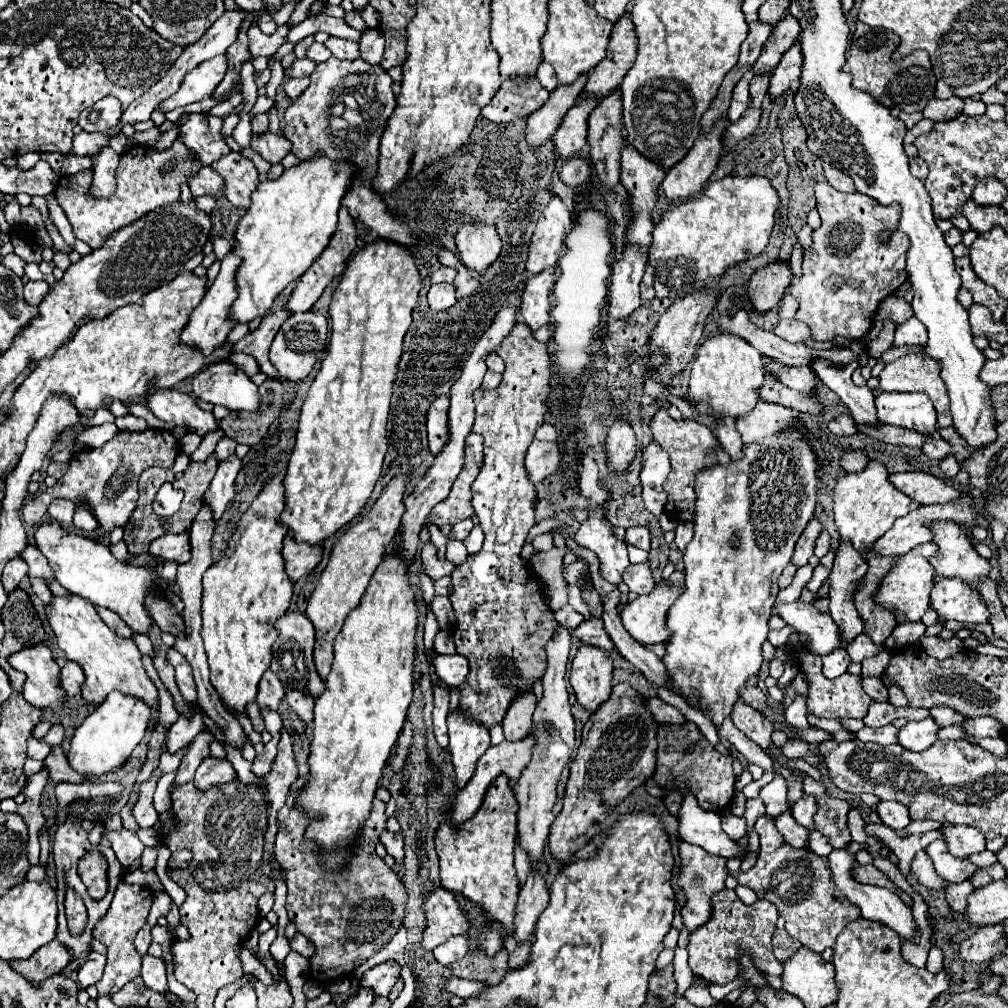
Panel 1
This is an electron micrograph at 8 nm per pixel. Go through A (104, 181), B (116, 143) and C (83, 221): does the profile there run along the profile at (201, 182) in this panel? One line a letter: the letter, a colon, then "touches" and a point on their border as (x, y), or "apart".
A: apart
B: apart
C: touches (196, 174)

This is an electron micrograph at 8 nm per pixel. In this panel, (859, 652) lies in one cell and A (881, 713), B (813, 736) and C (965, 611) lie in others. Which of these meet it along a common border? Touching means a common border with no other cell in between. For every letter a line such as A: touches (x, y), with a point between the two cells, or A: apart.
A: apart
B: apart
C: apart

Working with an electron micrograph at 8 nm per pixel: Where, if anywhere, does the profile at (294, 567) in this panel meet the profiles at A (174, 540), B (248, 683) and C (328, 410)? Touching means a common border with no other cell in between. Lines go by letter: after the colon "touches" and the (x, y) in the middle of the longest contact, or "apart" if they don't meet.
A: apart
B: touches (283, 560)
C: touches (302, 541)

